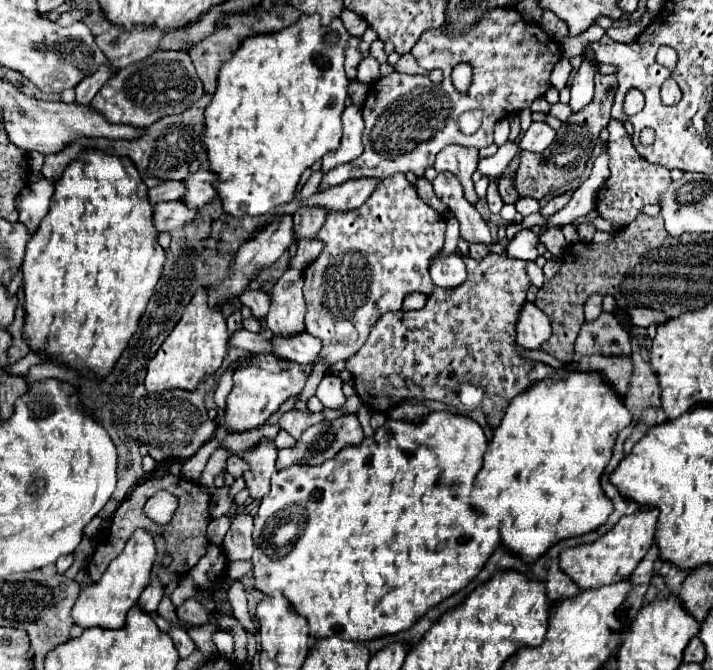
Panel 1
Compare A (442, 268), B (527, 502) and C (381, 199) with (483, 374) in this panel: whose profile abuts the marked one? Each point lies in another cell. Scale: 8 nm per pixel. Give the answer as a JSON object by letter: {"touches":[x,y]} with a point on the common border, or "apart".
{"A":{"touches":[456,285]},"B":{"touches":[515,396]},"C":{"touches":[370,331]}}

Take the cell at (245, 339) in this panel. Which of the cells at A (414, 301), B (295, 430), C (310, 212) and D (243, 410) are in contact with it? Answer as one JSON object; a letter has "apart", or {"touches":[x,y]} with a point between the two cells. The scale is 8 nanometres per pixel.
{"A":"apart","B":"apart","C":"apart","D":{"touches":[263,352]}}

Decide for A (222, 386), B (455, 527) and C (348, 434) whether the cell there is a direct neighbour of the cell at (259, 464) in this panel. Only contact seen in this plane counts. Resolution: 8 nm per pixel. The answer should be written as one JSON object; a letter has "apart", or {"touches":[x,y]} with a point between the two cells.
{"A":"apart","B":{"touches":[270,486]},"C":{"touches":[276,460]}}

